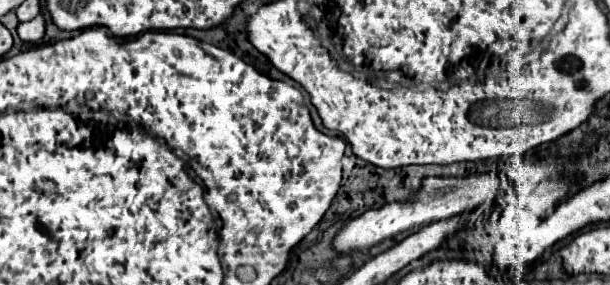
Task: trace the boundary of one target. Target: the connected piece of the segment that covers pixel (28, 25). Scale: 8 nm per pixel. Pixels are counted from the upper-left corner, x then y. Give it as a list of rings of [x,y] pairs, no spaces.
[[[35,16],[33,20],[29,22],[21,22],[17,26],[17,34],[23,42],[37,42],[43,38],[43,32],[45,32],[45,20],[43,16]]]

